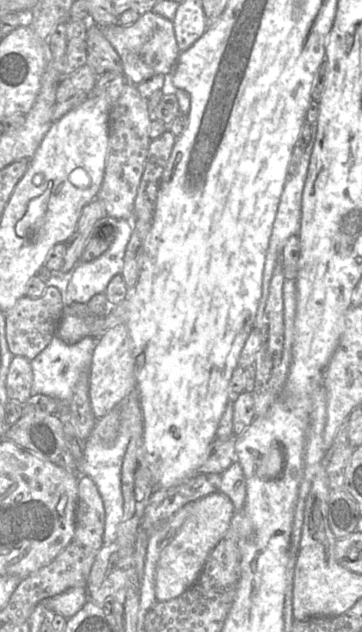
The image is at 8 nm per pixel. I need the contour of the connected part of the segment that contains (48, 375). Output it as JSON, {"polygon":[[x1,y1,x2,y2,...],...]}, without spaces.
{"polygon":[[56,334,49,345,30,361,33,372,31,395,54,397,66,403,69,409,77,380,82,372,90,371,95,347,101,338,102,336,89,336,75,344,68,344]]}

